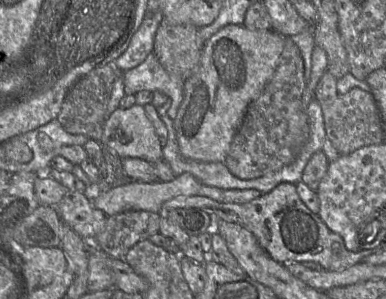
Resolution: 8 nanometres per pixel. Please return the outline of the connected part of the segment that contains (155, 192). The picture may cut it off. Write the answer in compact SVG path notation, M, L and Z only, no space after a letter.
M185 172L177 176L172 181L155 181L145 183L140 181L131 181L114 187L95 189L91 191L93 205L104 212L108 217L126 211L151 211L162 213L163 204L180 195L194 196L199 194L202 183L192 174Z

